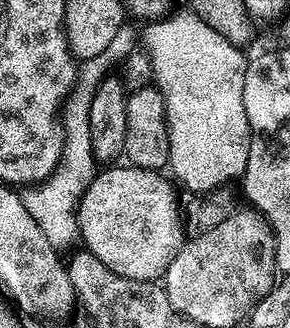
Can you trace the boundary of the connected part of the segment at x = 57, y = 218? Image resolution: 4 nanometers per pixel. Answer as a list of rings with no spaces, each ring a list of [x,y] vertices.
[[[123,25],[120,33],[112,37],[108,49],[104,53],[96,53],[96,57],[85,60],[78,68],[78,82],[74,84],[74,90],[66,96],[66,102],[60,111],[60,130],[62,132],[62,156],[56,165],[56,169],[47,179],[40,183],[27,186],[21,192],[22,204],[28,213],[40,225],[40,233],[48,237],[48,241],[54,247],[65,249],[75,242],[79,242],[78,231],[78,202],[82,194],[88,189],[96,174],[96,156],[92,149],[92,137],[88,133],[88,109],[92,109],[92,97],[100,85],[100,81],[111,74],[113,63],[121,64],[128,56],[135,54],[136,46],[140,43],[140,35]]]

